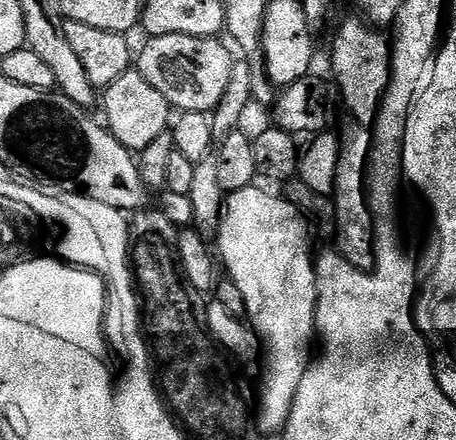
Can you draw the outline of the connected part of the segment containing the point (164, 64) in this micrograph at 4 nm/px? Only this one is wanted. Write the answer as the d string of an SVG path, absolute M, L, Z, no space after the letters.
M192 35L151 37L139 53L137 50L136 72L144 75L144 79L148 79L148 83L152 83L175 110L210 115L228 87L232 66L230 53L220 42L213 37Z

